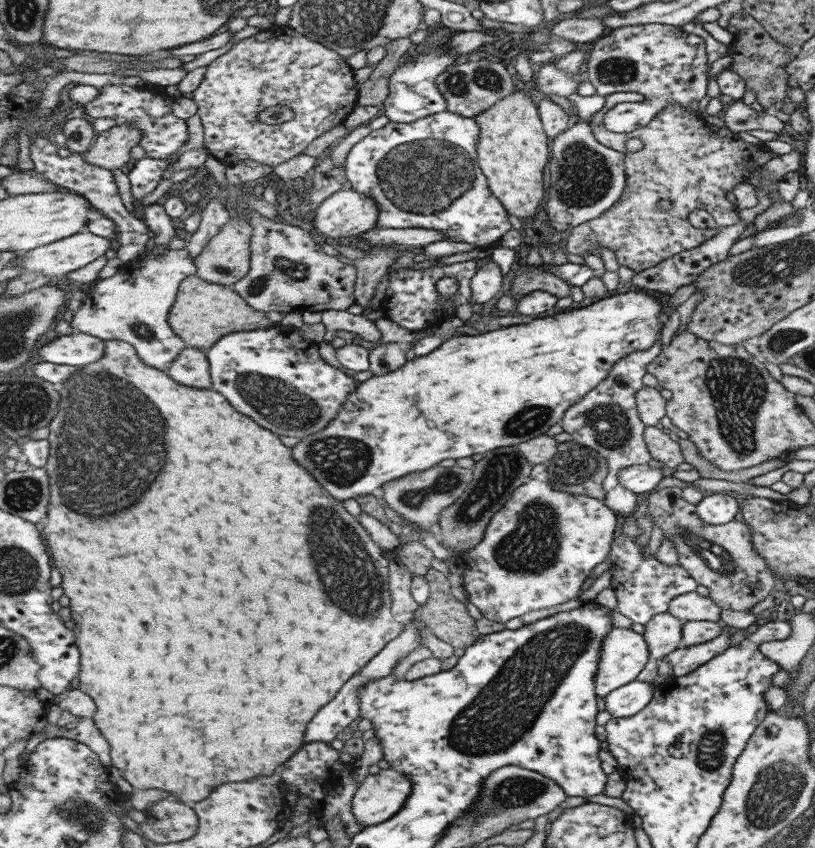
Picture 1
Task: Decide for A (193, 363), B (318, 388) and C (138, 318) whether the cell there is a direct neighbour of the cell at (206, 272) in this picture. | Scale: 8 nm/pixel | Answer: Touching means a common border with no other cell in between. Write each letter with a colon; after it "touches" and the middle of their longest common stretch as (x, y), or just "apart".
A: apart
B: apart
C: touches (196, 265)

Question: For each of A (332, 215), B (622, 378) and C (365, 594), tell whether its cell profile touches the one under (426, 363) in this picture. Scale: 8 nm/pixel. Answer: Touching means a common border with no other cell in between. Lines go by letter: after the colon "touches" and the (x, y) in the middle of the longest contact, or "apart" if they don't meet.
A: apart
B: touches (609, 375)
C: touches (314, 476)

